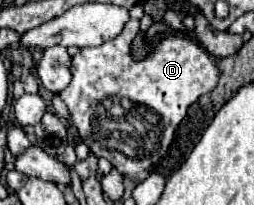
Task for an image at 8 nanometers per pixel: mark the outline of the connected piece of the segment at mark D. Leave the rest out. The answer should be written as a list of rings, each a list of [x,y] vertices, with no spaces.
[[[130,19],[118,37],[98,47],[82,49],[80,55],[72,59],[72,83],[60,93],[62,101],[70,109],[72,123],[78,127],[80,137],[88,145],[88,149],[96,157],[108,159],[122,177],[134,183],[142,183],[166,157],[174,133],[188,113],[188,107],[200,95],[212,91],[220,79],[220,69],[216,67],[212,57],[194,39],[188,37],[164,37],[144,59],[136,61],[132,57],[132,41],[138,35],[138,31],[138,19]]]

